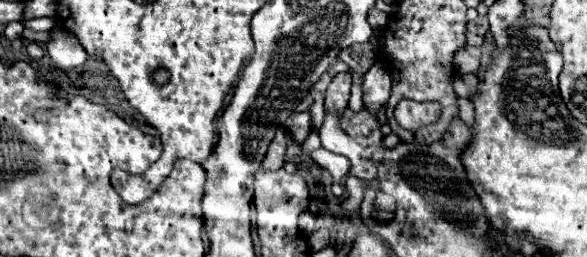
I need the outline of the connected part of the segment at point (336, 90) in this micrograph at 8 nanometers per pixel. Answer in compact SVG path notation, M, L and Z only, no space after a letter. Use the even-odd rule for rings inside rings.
M338 73L328 91L326 91L326 111L334 111L334 113L344 113L344 109L348 107L348 99L350 99L350 85L352 85L352 77L350 73Z

